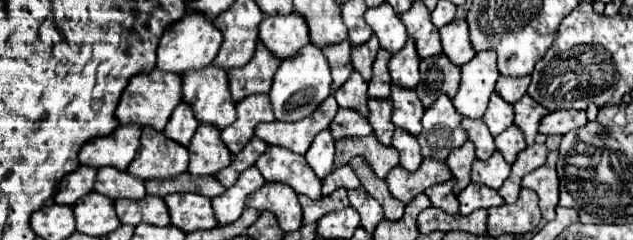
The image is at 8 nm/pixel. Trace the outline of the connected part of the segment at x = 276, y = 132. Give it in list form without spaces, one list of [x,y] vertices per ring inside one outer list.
[[[327,97],[327,101],[323,101],[323,105],[315,109],[315,113],[311,113],[311,117],[303,121],[295,121],[291,125],[283,125],[281,121],[257,125],[255,137],[265,141],[267,145],[279,145],[291,149],[293,153],[305,155],[315,135],[329,129],[329,123],[333,121],[335,113],[337,113],[335,97]]]

